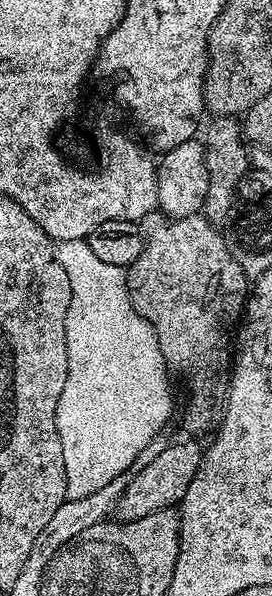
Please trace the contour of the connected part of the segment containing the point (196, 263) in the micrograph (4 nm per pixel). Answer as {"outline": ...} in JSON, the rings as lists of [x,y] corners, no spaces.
{"outline":[[[160,212],[148,214],[140,223],[145,235],[143,252],[139,260],[127,267],[131,304],[151,328],[159,340],[159,352],[163,352],[165,367],[170,375],[185,381],[185,411],[181,422],[186,435],[205,434],[216,431],[225,415],[225,397],[229,391],[231,373],[231,343],[243,317],[247,295],[251,290],[250,279],[246,278],[241,265],[231,256],[224,233],[201,214],[182,218],[166,218]]]}

